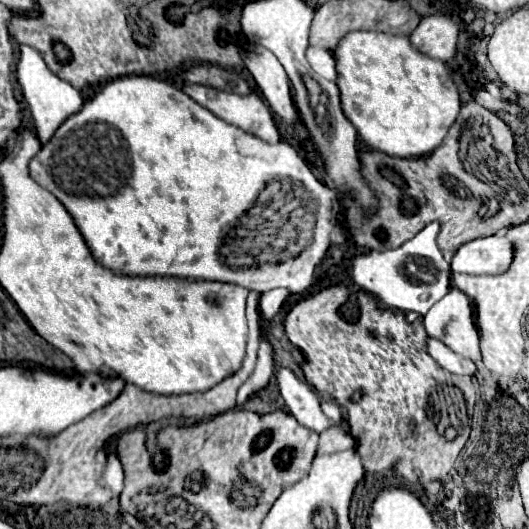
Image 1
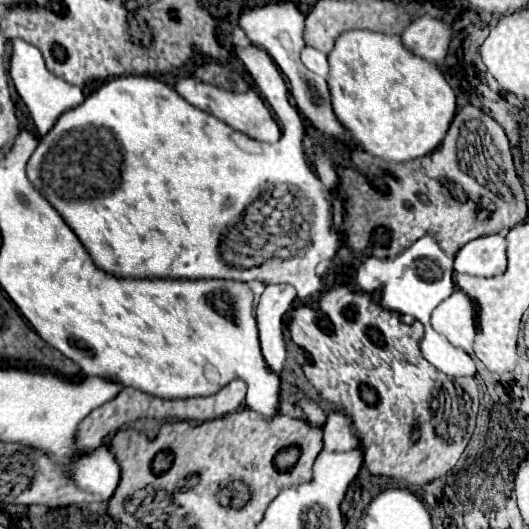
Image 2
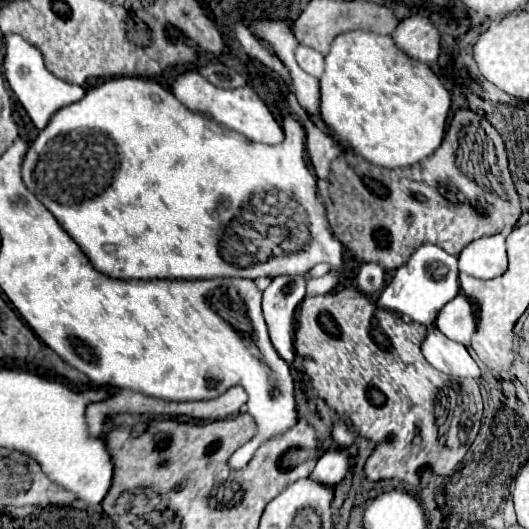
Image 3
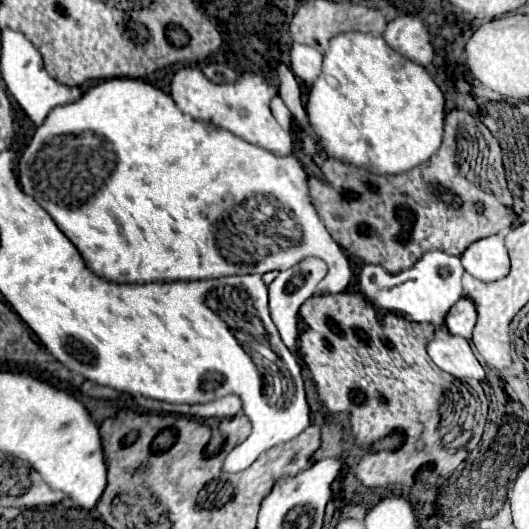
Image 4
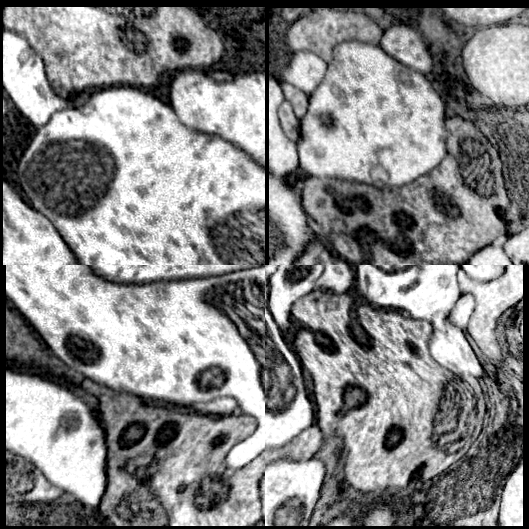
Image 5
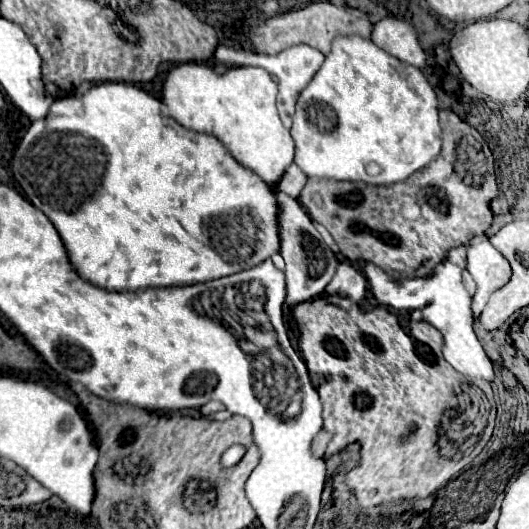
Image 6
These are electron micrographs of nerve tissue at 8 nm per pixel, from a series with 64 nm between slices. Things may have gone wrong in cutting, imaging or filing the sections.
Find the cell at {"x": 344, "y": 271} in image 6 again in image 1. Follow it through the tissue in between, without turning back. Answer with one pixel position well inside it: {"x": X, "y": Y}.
{"x": 168, "y": 205}

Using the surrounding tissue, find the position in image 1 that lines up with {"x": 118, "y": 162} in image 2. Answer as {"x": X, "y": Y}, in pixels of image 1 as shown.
{"x": 118, "y": 162}

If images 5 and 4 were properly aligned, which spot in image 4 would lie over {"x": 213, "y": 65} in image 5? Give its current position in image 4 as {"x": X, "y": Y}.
{"x": 211, "y": 59}

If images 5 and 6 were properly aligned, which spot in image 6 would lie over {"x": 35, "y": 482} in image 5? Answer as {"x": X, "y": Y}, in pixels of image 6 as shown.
{"x": 30, "y": 486}

